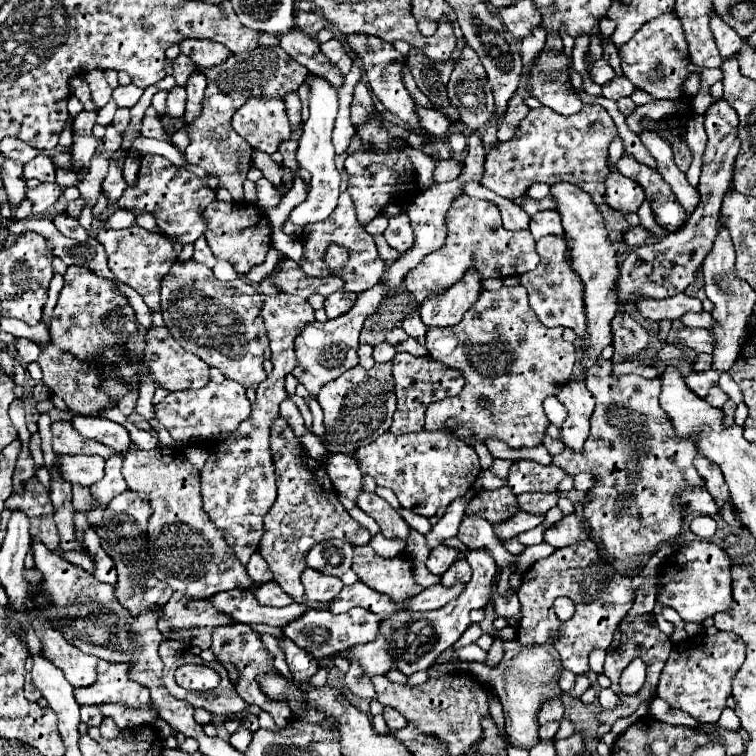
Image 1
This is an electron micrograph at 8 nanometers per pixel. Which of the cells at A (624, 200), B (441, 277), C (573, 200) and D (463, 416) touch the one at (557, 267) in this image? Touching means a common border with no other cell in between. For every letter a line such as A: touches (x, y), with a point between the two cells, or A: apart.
A: apart
B: touches (539, 261)
C: touches (581, 284)
D: touches (535, 312)

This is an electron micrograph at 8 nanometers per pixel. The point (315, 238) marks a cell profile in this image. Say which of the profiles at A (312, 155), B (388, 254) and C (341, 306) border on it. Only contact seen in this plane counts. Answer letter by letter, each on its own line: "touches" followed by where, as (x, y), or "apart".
A: touches (328, 216)
B: touches (377, 249)
C: touches (350, 292)

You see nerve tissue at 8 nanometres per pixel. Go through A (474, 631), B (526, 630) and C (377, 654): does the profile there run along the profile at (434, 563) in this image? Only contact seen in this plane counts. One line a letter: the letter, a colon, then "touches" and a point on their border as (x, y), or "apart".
A: apart
B: apart
C: apart

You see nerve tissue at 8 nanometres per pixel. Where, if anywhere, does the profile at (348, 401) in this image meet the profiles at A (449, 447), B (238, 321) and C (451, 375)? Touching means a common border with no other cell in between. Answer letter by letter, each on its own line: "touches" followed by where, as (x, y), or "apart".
A: touches (371, 441)
B: apart
C: touches (395, 394)

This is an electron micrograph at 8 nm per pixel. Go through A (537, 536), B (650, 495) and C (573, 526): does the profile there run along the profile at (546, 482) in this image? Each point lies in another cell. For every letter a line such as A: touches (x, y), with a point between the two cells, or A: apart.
A: apart
B: touches (560, 467)
C: apart

